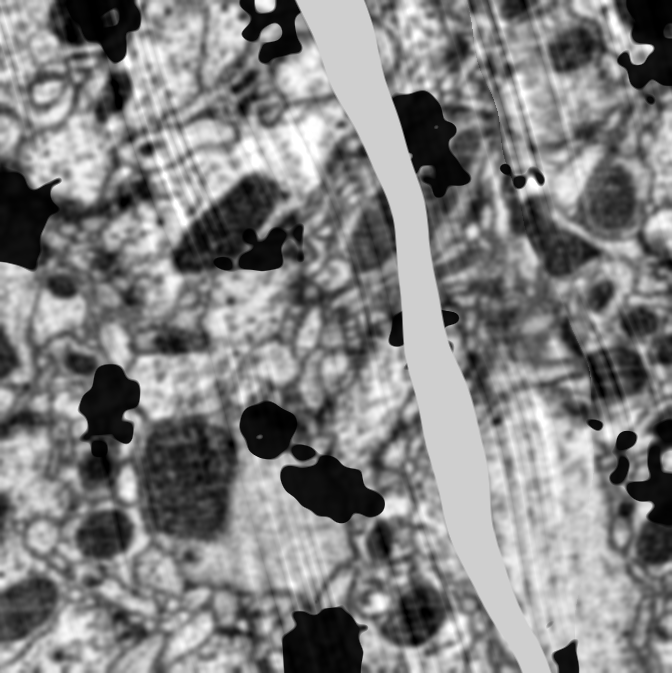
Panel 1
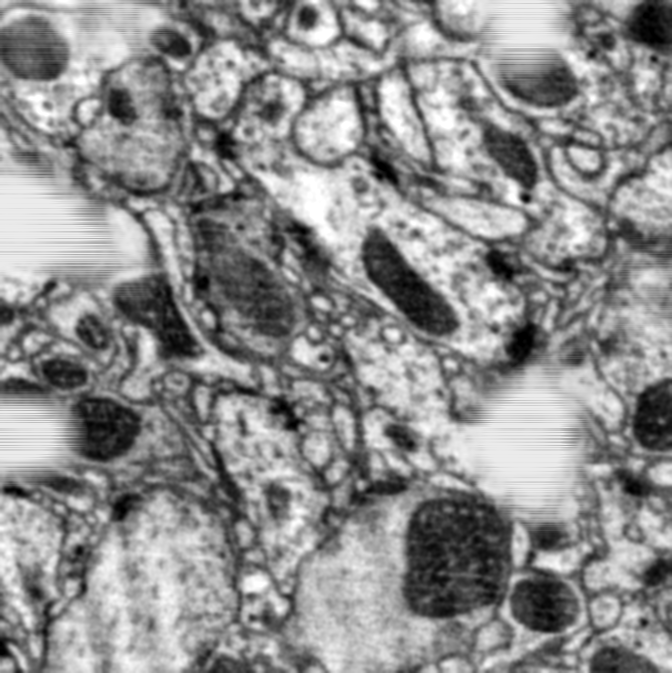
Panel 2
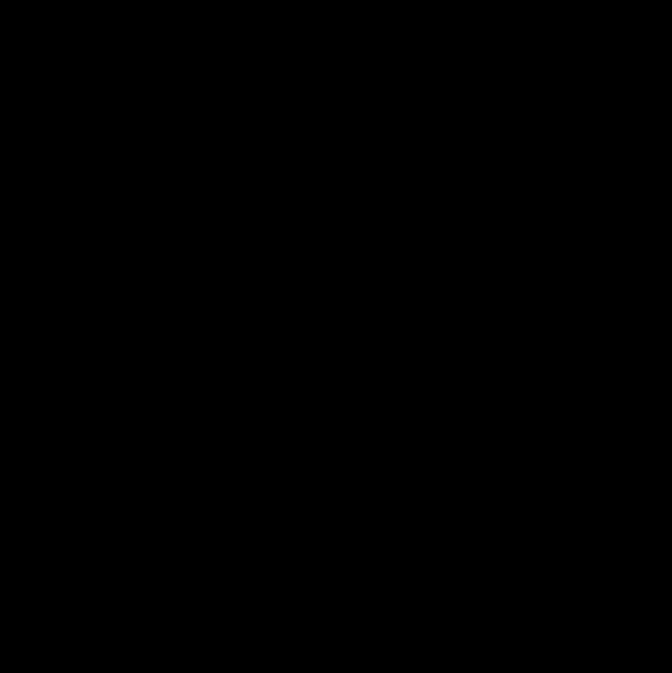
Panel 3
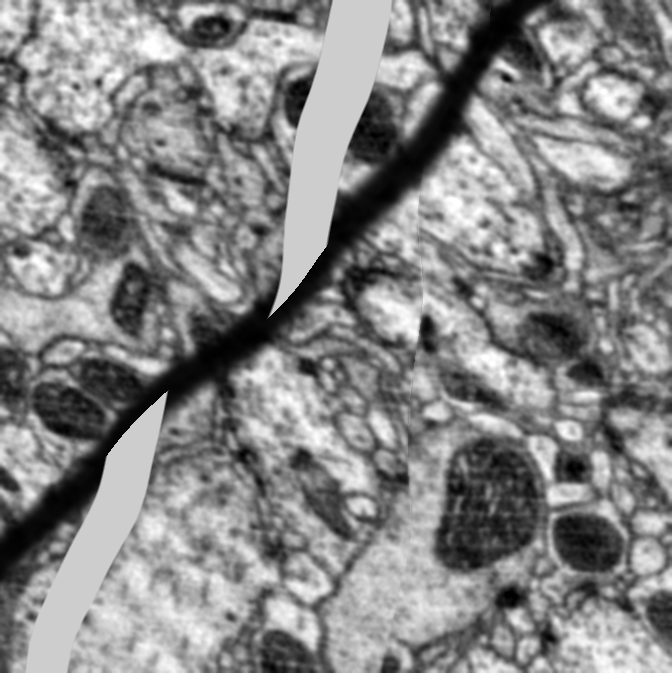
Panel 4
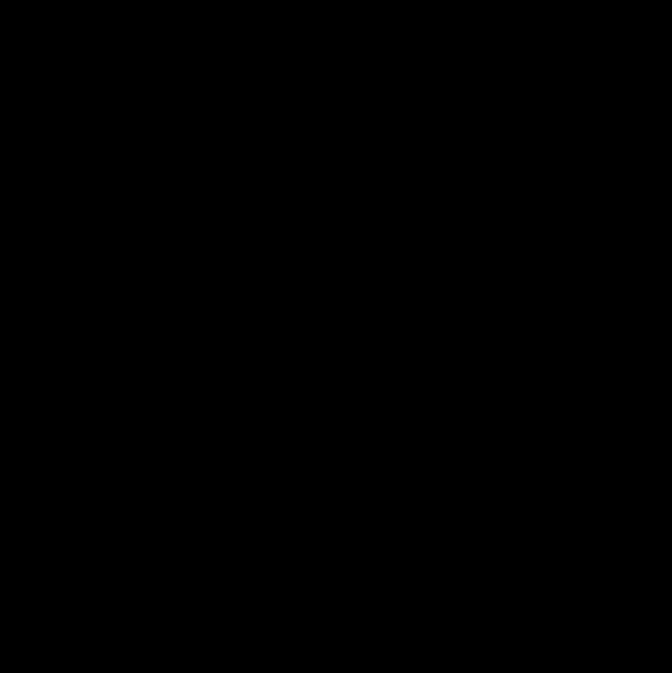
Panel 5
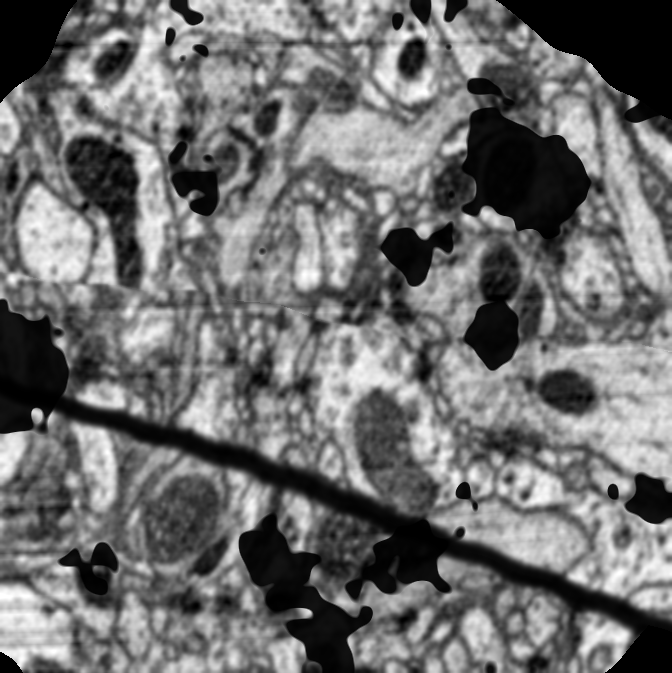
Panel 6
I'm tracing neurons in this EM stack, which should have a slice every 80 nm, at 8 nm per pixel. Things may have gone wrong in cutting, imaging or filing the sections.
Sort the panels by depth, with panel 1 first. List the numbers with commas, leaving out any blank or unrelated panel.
1, 2, 4, 6

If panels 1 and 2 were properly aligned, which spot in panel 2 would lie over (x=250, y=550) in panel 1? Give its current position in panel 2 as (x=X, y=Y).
(x=398, y=622)

